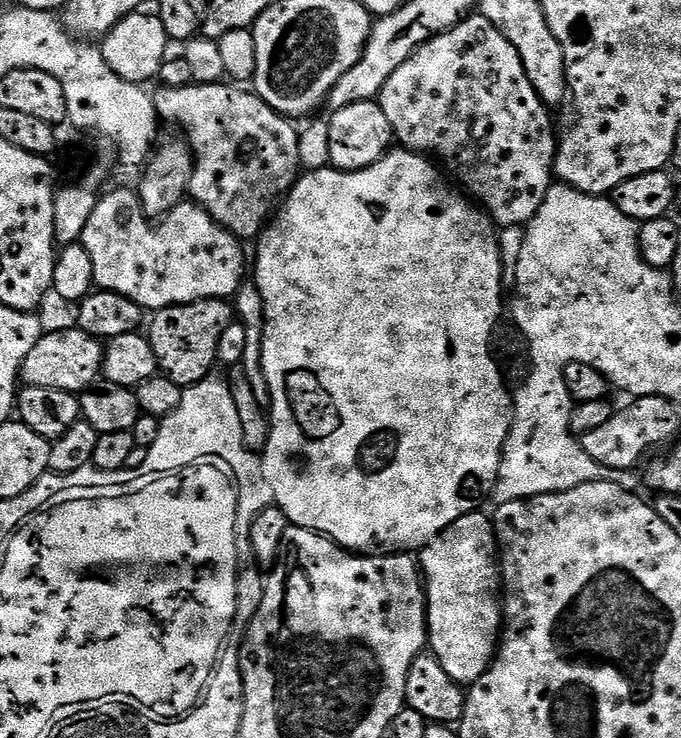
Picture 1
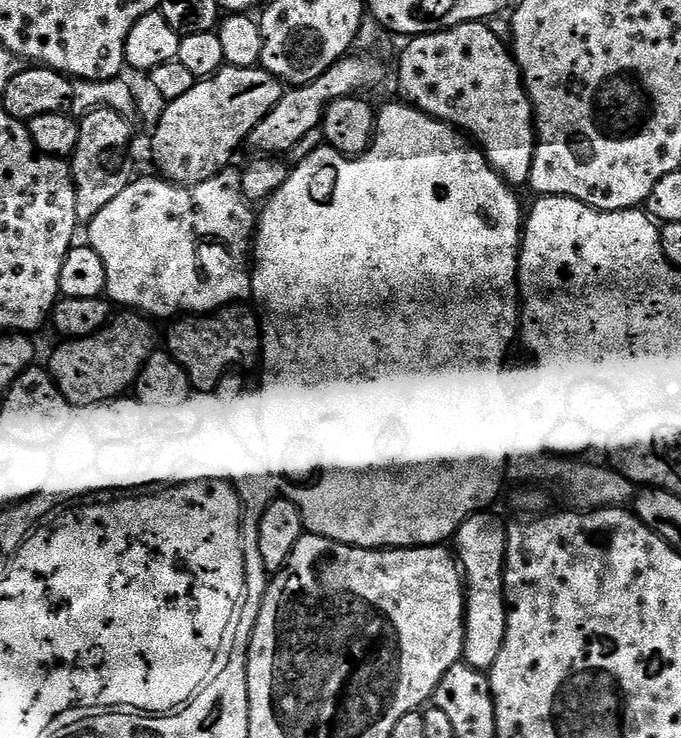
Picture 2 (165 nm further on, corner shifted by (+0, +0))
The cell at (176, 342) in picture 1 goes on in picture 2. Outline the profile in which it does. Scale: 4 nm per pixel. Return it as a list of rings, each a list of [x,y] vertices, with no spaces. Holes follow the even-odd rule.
[[[239,303],[217,308],[215,312],[184,314],[173,319],[168,328],[166,351],[186,370],[188,383],[193,389],[211,393],[224,373],[235,369],[236,364],[248,360],[262,348],[262,324],[257,313]]]

